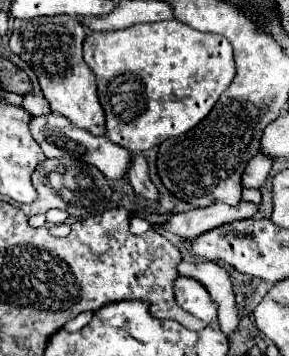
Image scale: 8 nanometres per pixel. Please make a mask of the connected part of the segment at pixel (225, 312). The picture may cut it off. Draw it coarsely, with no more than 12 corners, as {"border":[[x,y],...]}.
{"border":[[181,262],[179,274],[205,284],[219,324],[237,324],[229,272],[215,262]]}

